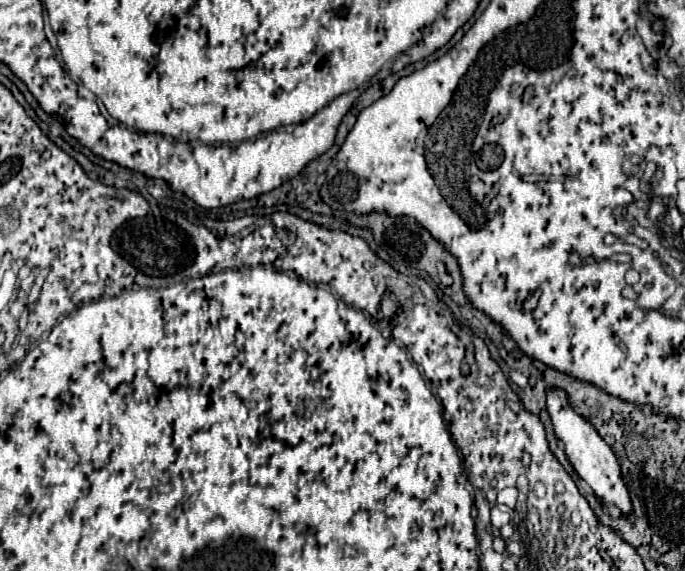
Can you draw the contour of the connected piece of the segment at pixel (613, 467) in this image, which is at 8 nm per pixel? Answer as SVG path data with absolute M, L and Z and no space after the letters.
M549 388L547 390L547 412L549 412L551 420L553 420L557 438L565 444L565 454L571 460L575 472L593 488L593 492L605 504L613 504L623 514L629 514L631 512L631 500L629 500L629 494L627 494L627 486L625 486L625 482L621 478L619 464L615 460L615 454L613 454L611 446L599 436L595 426L587 418L579 416L571 408L571 404L567 400L567 392L563 392L561 388Z

